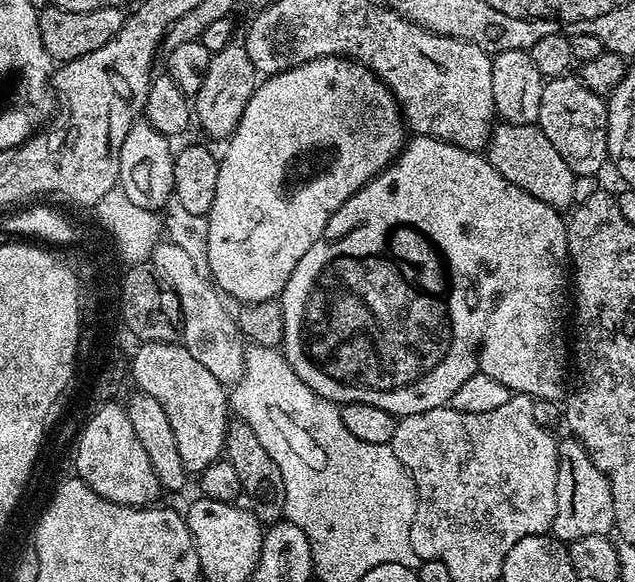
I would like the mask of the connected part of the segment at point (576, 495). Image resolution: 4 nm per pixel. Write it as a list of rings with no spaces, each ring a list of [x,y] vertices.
[[[576,440],[562,441],[557,448],[557,483],[555,496],[555,520],[551,531],[558,542],[570,543],[583,536],[608,535],[614,529],[613,497],[609,487],[609,479],[601,473],[601,469],[589,458],[584,446]]]

